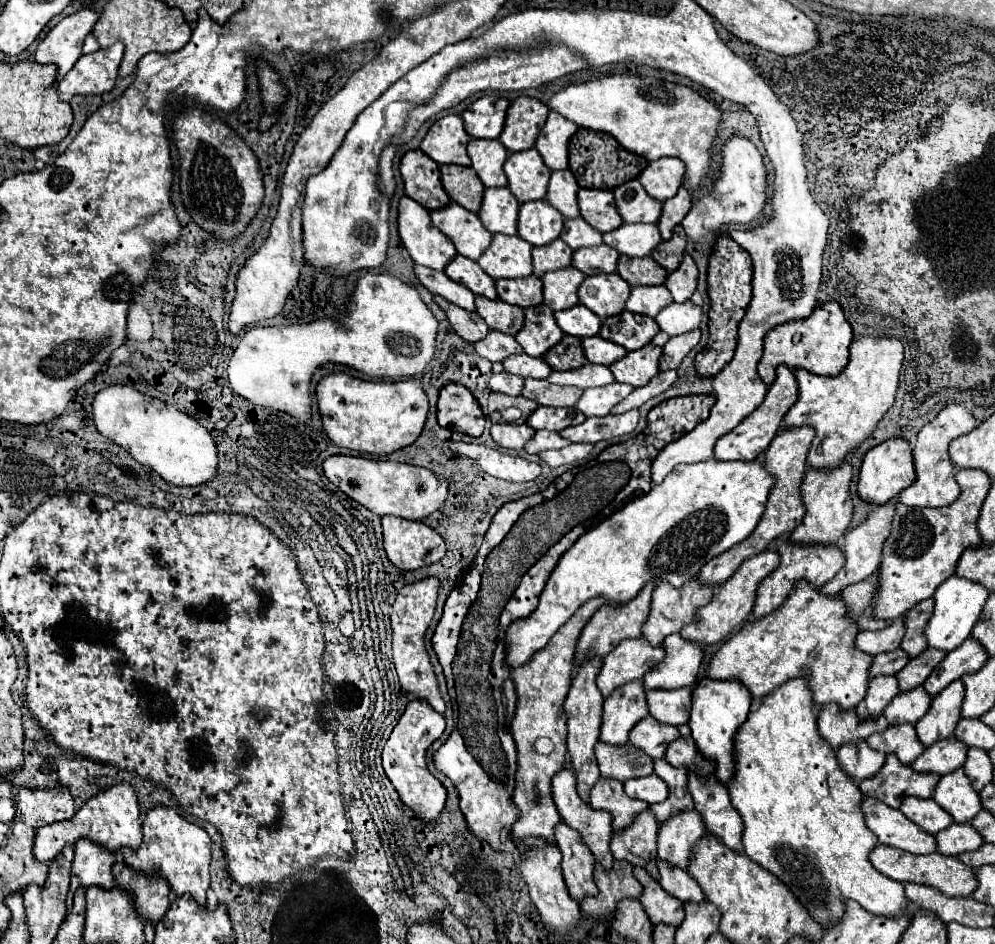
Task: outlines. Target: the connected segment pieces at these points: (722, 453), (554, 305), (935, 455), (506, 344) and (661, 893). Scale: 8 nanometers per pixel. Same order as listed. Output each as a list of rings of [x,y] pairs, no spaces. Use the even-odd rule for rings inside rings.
[[[779,366],[777,368],[777,380],[773,382],[773,386],[767,390],[765,400],[747,416],[743,418],[731,432],[727,432],[725,436],[721,436],[713,448],[715,458],[717,460],[745,460],[745,462],[753,462],[759,458],[759,454],[771,444],[771,440],[777,434],[777,428],[783,420],[783,414],[793,406],[793,402],[797,400],[797,382],[793,372],[787,366]]]
[[[573,266],[561,268],[557,272],[547,272],[543,280],[543,304],[547,304],[553,312],[573,308],[577,300],[577,288],[583,282],[585,274]]]
[[[949,404],[937,414],[935,420],[931,420],[929,424],[925,424],[921,428],[921,432],[917,434],[917,444],[913,448],[913,464],[915,464],[917,478],[905,492],[901,492],[897,496],[901,504],[913,506],[913,508],[925,508],[925,506],[943,508],[943,506],[949,506],[961,494],[957,482],[955,482],[955,466],[949,460],[947,448],[949,448],[951,440],[955,440],[957,436],[969,434],[977,424],[979,422],[971,416],[969,410],[965,410],[959,404]]]
[[[489,332],[483,340],[473,344],[475,352],[491,362],[503,362],[511,354],[521,354],[523,348],[515,340],[515,336],[507,336],[503,332]]]
[[[639,866],[633,868],[635,878],[641,882],[643,886],[643,894],[639,898],[643,910],[647,912],[649,920],[653,926],[657,924],[667,924],[667,926],[679,926],[683,920],[683,904],[677,902],[677,898],[669,896],[661,884],[653,878],[649,878],[649,874],[645,874],[645,870],[641,870]]]

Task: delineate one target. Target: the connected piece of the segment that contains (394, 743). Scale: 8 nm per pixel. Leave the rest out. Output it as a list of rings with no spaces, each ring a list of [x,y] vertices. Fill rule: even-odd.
[[[411,700],[407,704],[401,720],[393,728],[389,740],[383,748],[383,754],[381,754],[385,774],[391,780],[391,784],[395,786],[395,790],[401,796],[403,804],[409,806],[425,824],[431,824],[439,818],[441,810],[445,808],[445,798],[447,798],[445,788],[427,770],[427,762],[425,762],[425,750],[443,732],[445,732],[445,718],[441,714],[437,714],[429,704],[425,704],[421,700]]]

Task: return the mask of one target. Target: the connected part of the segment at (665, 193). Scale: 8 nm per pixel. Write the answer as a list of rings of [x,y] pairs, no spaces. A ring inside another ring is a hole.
[[[659,158],[655,162],[649,162],[647,168],[637,176],[641,186],[651,194],[651,198],[665,202],[683,182],[685,166],[679,158]]]

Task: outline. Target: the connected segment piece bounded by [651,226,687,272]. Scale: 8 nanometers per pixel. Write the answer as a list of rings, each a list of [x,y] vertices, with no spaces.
[[[677,226],[675,230],[673,230],[673,236],[671,236],[671,240],[663,240],[663,242],[659,242],[657,246],[655,246],[655,250],[653,250],[653,258],[667,270],[667,272],[673,272],[677,266],[679,266],[679,262],[681,262],[681,258],[683,258],[683,250],[685,250],[685,242],[687,242],[687,238],[685,238],[685,232],[681,230],[681,226]]]

